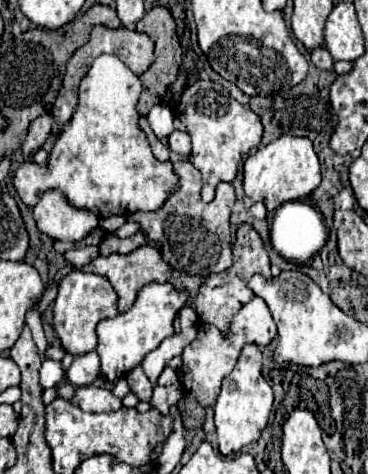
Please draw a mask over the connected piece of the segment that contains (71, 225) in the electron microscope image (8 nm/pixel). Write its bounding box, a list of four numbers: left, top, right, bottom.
[34,189,98,241]

